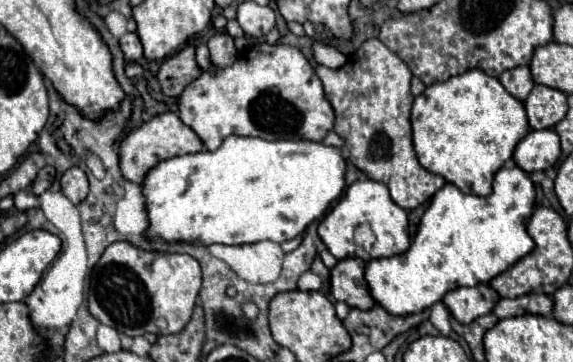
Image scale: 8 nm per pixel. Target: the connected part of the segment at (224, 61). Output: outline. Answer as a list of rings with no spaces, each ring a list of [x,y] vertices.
[[[218,32],[208,40],[208,48],[210,48],[210,60],[214,66],[224,68],[224,66],[232,66],[232,62],[236,62],[238,58],[238,50],[234,46],[234,38],[226,32]]]

